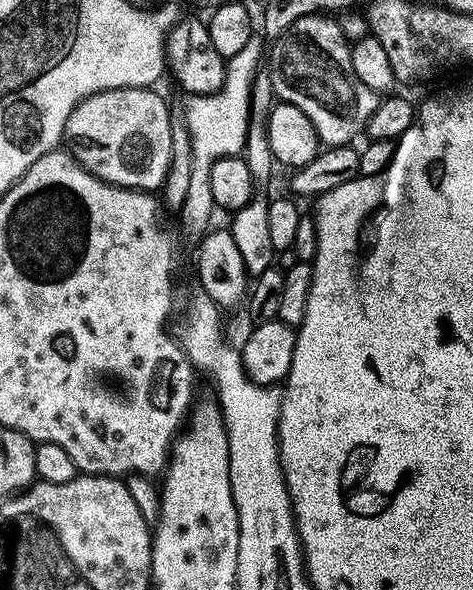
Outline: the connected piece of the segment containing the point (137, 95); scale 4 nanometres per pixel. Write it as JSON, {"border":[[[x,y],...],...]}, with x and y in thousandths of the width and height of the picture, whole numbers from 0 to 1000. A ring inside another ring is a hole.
{"border":[[[243,149],[207,156],[159,183],[142,203],[148,256],[184,292],[226,312],[334,324],[364,275],[362,203],[351,173],[323,149]]]}

